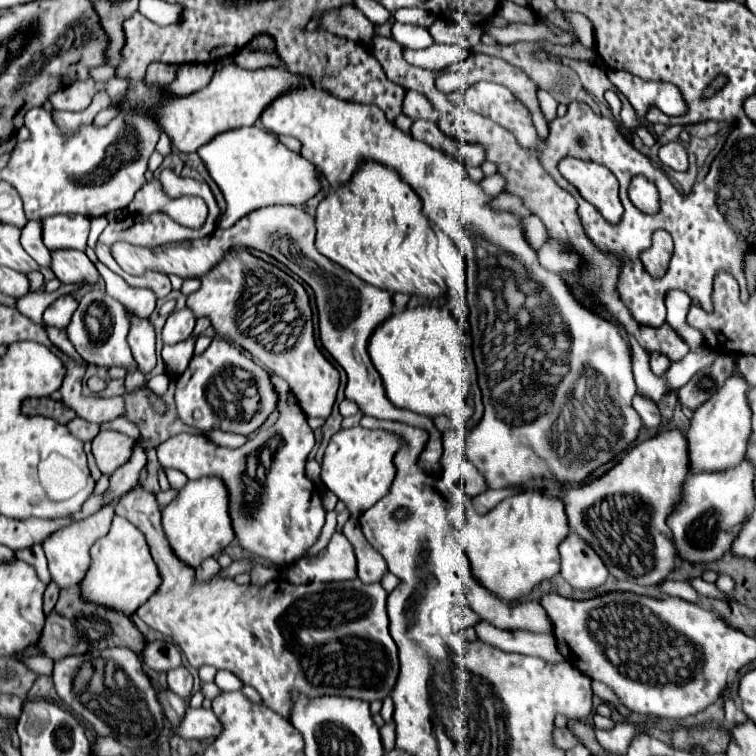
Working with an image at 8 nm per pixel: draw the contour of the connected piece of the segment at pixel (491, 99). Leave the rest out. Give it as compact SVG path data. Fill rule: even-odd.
M478 82L464 92L464 100L472 112L482 114L510 130L516 140L520 140L520 146L540 146L528 108L506 86L494 82Z

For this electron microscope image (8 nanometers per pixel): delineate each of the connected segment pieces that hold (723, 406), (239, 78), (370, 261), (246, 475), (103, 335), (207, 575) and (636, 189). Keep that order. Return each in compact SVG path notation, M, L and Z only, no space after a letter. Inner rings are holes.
M730 376L724 388L716 392L716 396L696 408L692 426L686 434L692 472L718 472L724 468L732 468L744 460L752 434L752 410L746 398L748 388L750 386L744 378Z
M236 64L218 68L210 80L210 84L190 96L172 100L170 96L164 96L160 86L146 86L144 82L138 84L138 88L130 88L124 100L124 110L128 108L140 108L154 112L160 128L170 136L172 144L180 152L196 152L200 146L208 144L216 134L228 132L242 126L252 126L264 108L272 104L278 96L304 88L314 86L310 76L292 74L286 68L260 68L260 70L244 70Z
M360 164L352 182L340 186L340 192L330 192L316 210L316 248L328 260L350 270L354 276L390 294L402 292L424 298L440 298L446 294L444 268L436 256L436 234L432 232L426 216L422 214L422 202L418 194L400 180L400 176L380 164Z
M270 374L270 380L276 388L280 410L272 428L256 434L236 450L216 446L206 436L178 434L158 446L158 460L164 468L176 468L192 480L200 476L222 478L230 490L230 516L240 546L254 556L284 566L302 558L318 540L326 510L314 484L304 474L306 458L314 448L312 428L304 412L288 402L288 382L276 374Z
M96 288L86 290L84 296L80 298L78 308L72 314L72 320L70 320L66 330L68 330L68 338L74 344L76 352L88 364L108 366L108 368L110 366L122 366L128 370L128 376L126 376L128 392L138 392L138 390L146 388L146 378L138 372L136 362L134 362L132 352L130 352L130 346L126 342L126 336L130 330L130 314L118 300L114 300L112 296L108 296L106 292L96 290Z
M208 558L208 560L204 560L204 562L200 564L200 568L196 568L196 578L206 582L206 580L210 580L218 570L220 570L220 564L218 564L214 558Z
M634 176L628 188L628 196L634 202L634 206L642 208L644 213L657 213L659 211L659 194L655 185L644 178Z

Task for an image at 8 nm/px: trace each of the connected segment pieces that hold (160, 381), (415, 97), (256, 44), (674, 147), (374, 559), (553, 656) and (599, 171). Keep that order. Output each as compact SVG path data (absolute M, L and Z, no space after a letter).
M166 373L157 375L148 380L147 386L154 394L164 394L168 390L168 375Z
M406 92L406 98L404 98L404 104L402 104L402 112L412 118L412 120L430 120L430 122L436 122L438 120L438 112L436 108L428 102L426 96L422 96L420 92Z
M260 34L256 36L250 44L248 44L250 50L264 50L264 48L274 48L274 40L268 36L268 34Z
M668 142L660 146L658 158L664 166L676 170L676 172L686 172L688 170L688 154L680 142Z
M350 518L344 526L344 536L350 540L350 544L354 546L354 554L358 558L358 578L364 584L374 584L380 582L384 578L384 574L388 572L388 566L384 562L384 558L368 544L368 540L364 538L364 534L360 532L360 524L356 518Z
M488 622L476 624L478 638L508 652L520 652L520 654L534 654L542 656L548 662L562 662L562 654L556 648L556 640L552 634L542 632L524 632L524 630L500 630Z
M564 158L558 168L560 174L578 188L584 200L594 204L608 222L618 224L624 208L618 198L618 180L608 168L578 158Z

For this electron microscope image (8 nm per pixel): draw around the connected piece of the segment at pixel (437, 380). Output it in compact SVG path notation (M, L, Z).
M418 306L390 316L372 334L368 352L384 380L386 396L398 408L436 418L466 406L468 362L462 350L462 332L450 312Z

